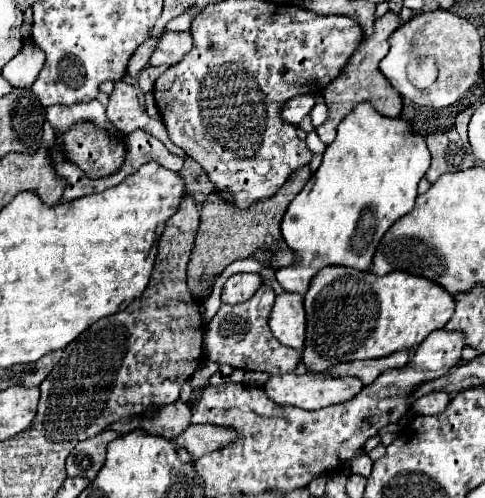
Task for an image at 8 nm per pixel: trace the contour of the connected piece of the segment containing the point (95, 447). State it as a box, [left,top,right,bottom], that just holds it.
[67,431,121,479]

